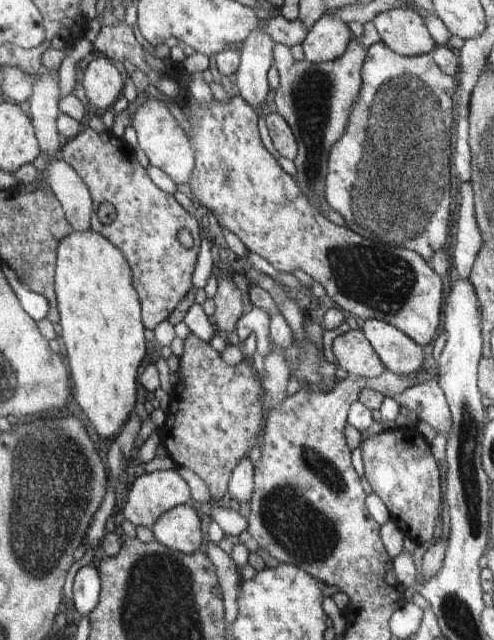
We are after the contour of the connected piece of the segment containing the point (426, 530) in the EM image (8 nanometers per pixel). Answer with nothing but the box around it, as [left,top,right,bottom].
[361,427,443,546]

